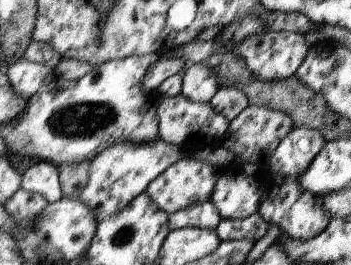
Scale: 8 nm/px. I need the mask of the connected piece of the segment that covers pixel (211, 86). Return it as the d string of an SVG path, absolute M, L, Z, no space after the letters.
M205 62L188 63L183 72L182 94L196 103L210 103L218 89L217 77Z

